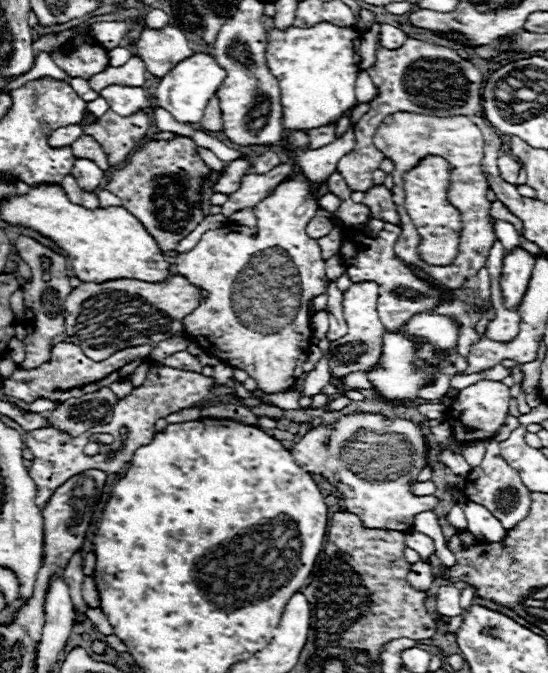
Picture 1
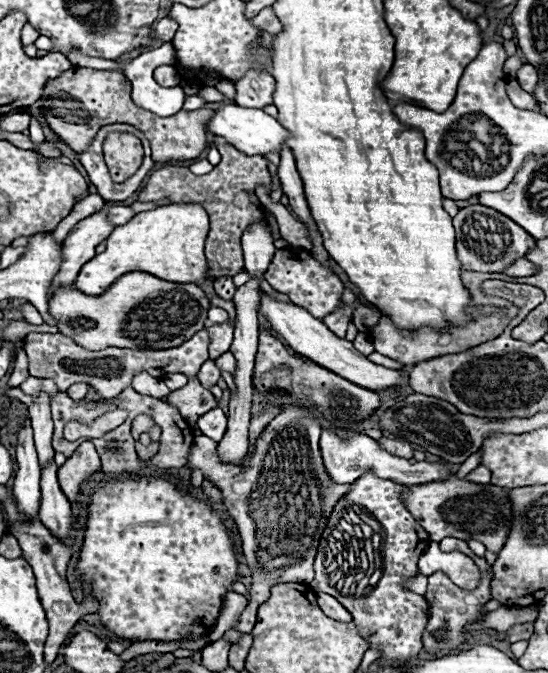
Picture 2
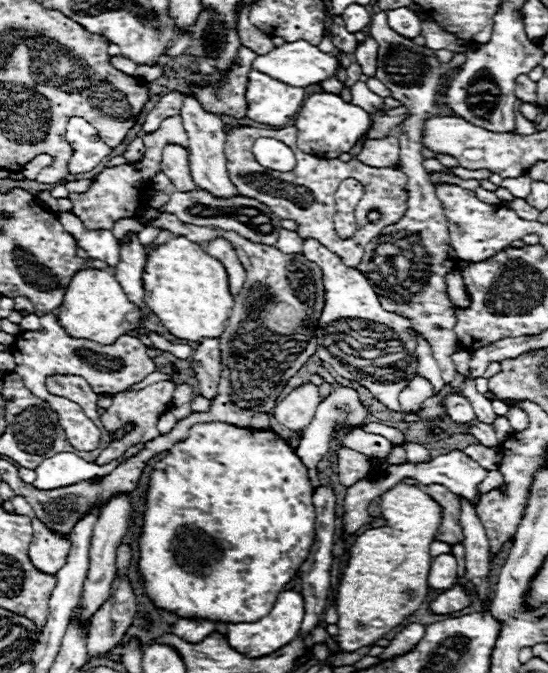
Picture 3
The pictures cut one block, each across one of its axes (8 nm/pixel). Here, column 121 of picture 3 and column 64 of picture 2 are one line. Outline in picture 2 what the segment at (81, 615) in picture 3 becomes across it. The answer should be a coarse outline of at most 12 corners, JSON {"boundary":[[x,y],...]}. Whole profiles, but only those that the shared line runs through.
{"boundary":[[58,466],[42,470],[38,518],[64,542],[72,510],[56,480]]}

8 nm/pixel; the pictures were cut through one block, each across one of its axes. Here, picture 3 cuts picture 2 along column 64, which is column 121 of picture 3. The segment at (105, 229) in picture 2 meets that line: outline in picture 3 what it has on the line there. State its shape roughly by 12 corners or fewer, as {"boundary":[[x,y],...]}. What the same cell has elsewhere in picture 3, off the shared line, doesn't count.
{"boundary":[[128,234],[120,250],[122,262],[114,268],[130,302],[144,304],[142,270],[144,246],[136,234]]}

